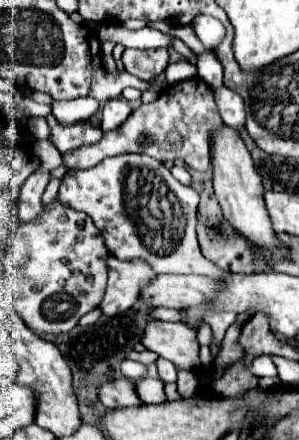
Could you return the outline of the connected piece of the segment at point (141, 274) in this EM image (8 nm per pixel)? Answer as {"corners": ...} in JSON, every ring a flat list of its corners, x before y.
{"corners":[[110,256,108,286,98,310,104,316,116,316,130,310,136,304,136,296,140,294,140,284,144,284,144,280,152,280,152,276,156,274,142,260,120,262]]}

